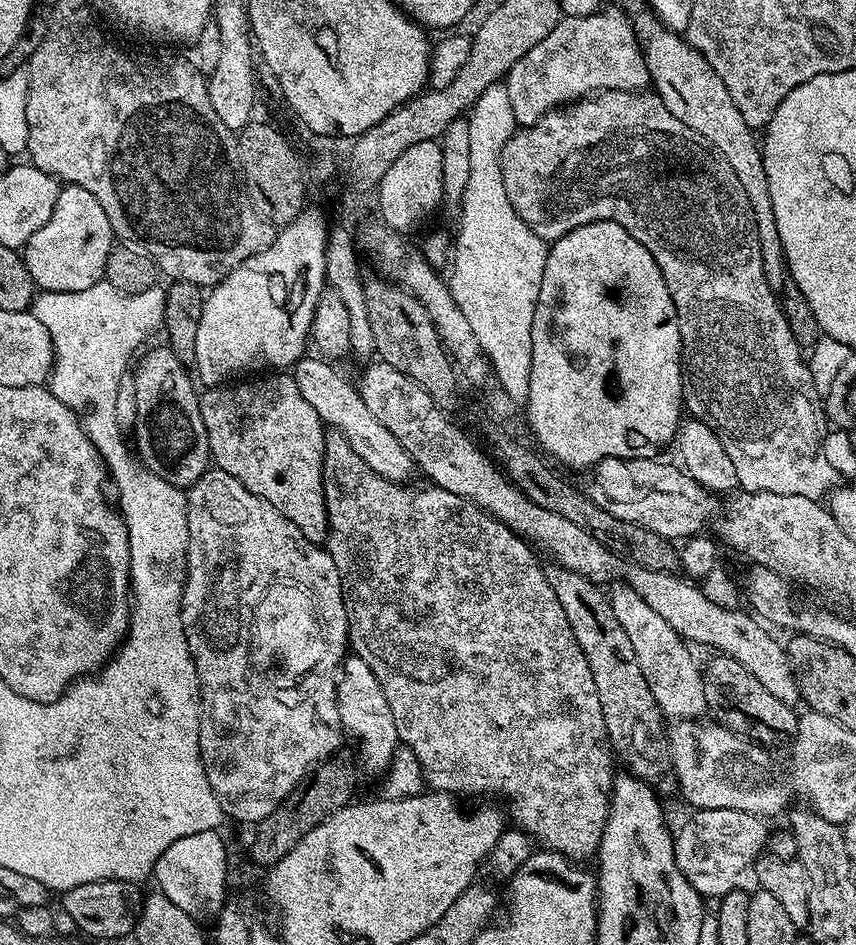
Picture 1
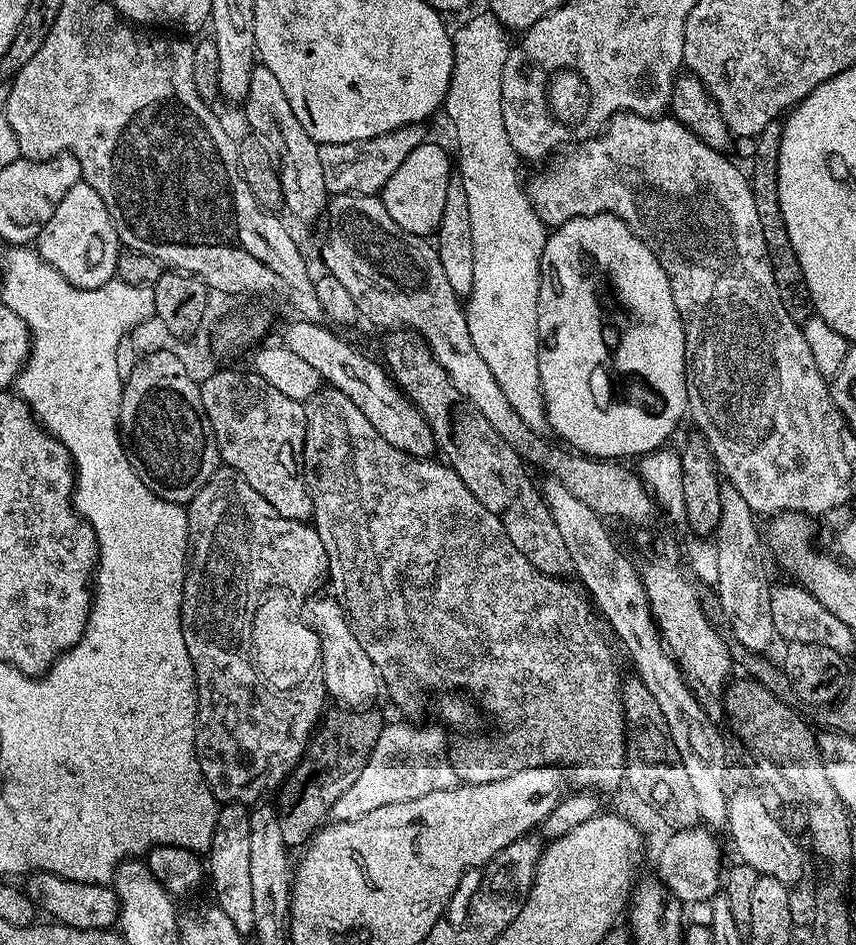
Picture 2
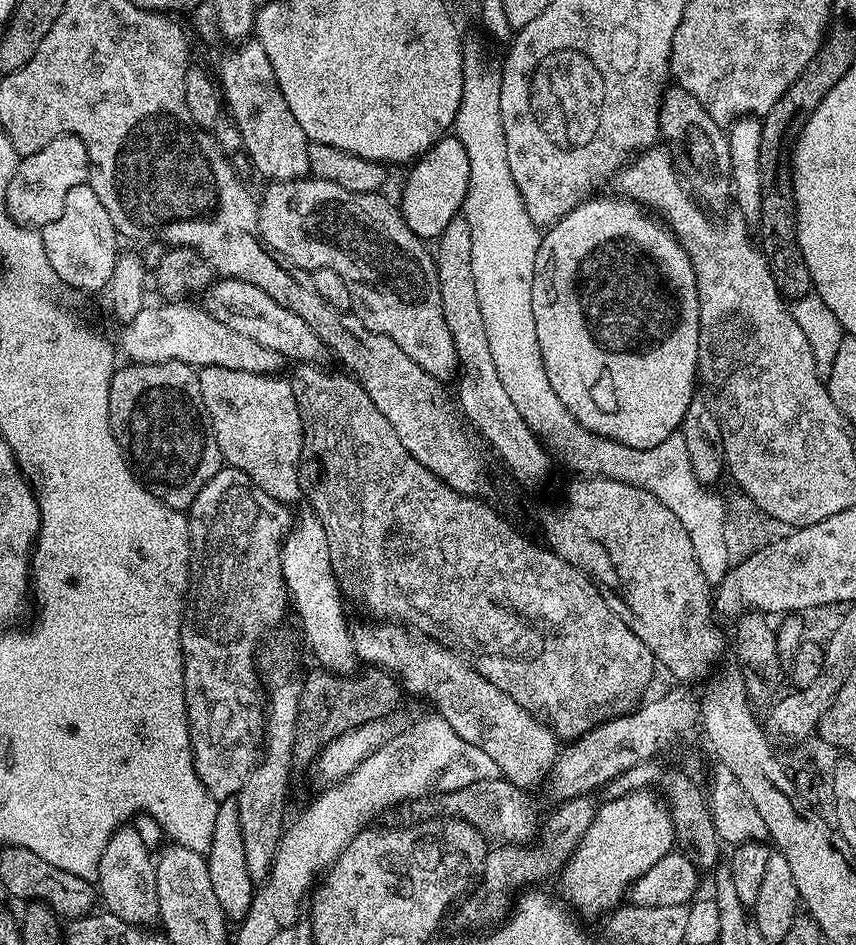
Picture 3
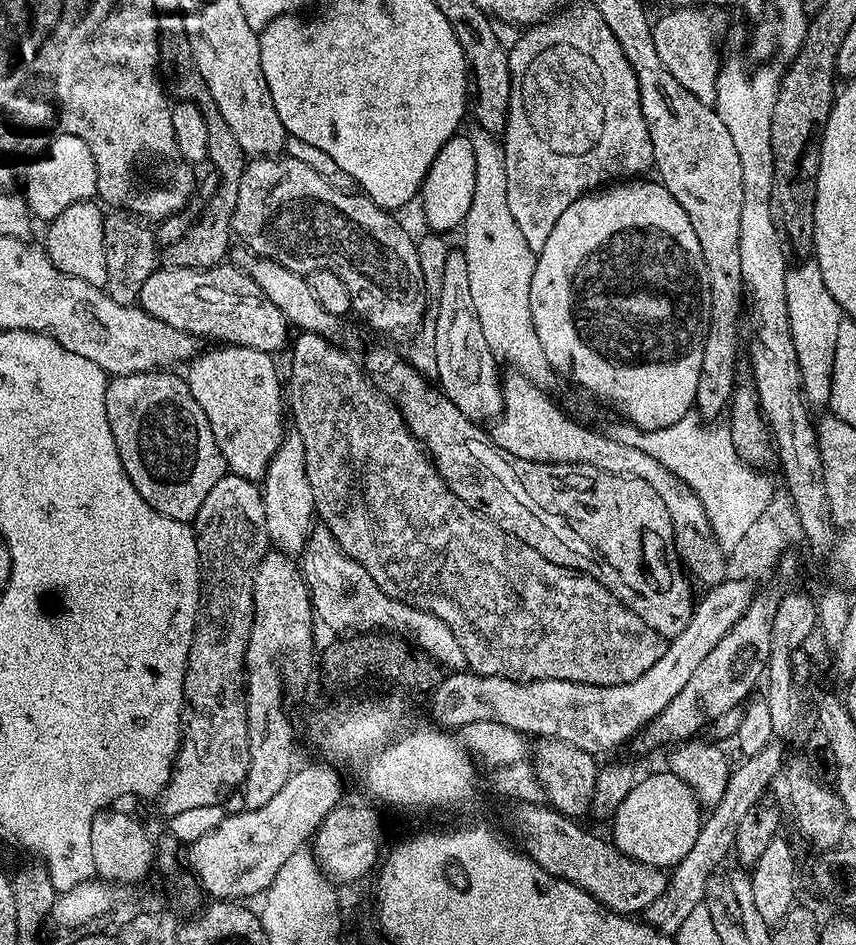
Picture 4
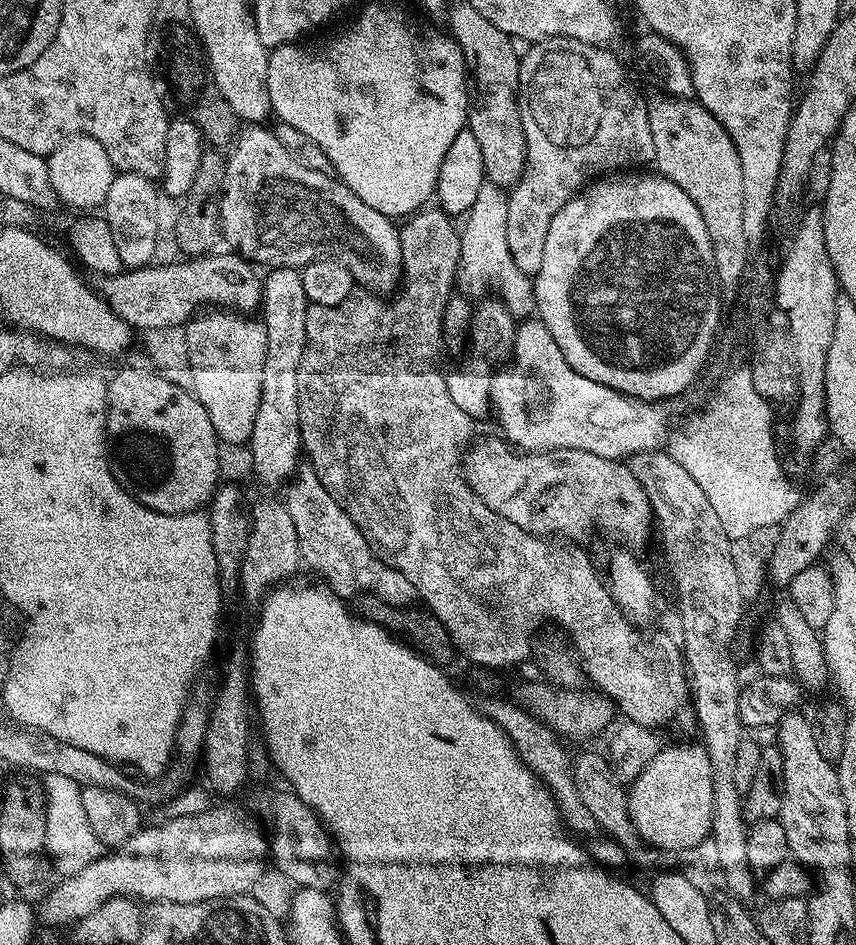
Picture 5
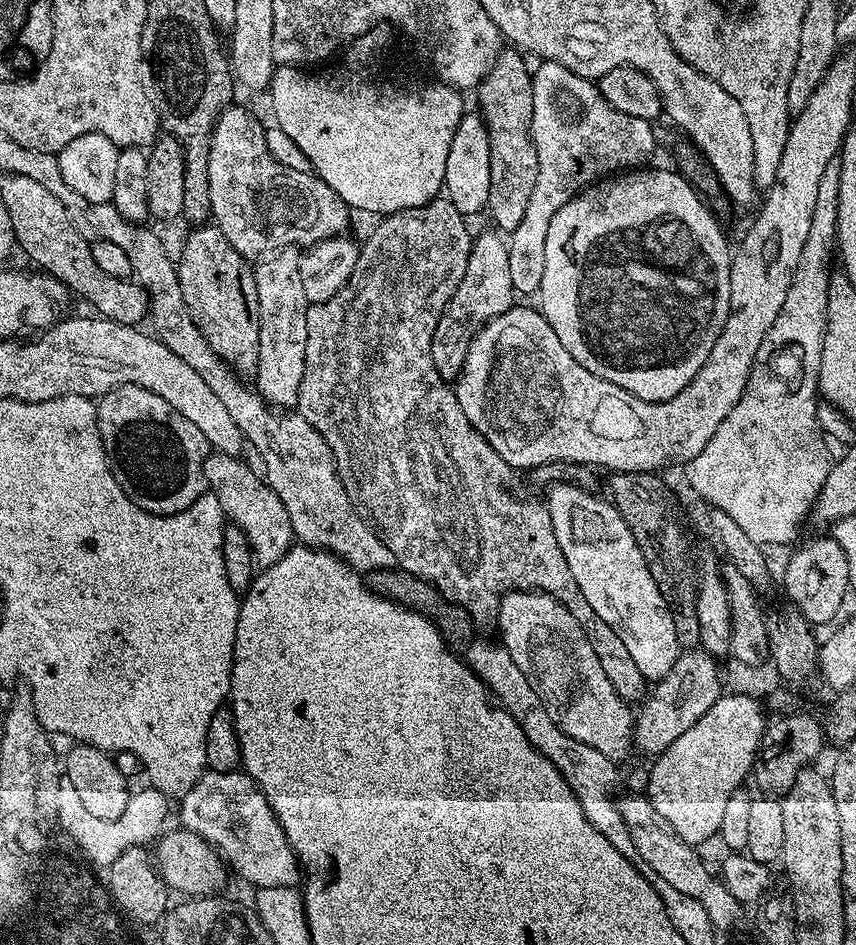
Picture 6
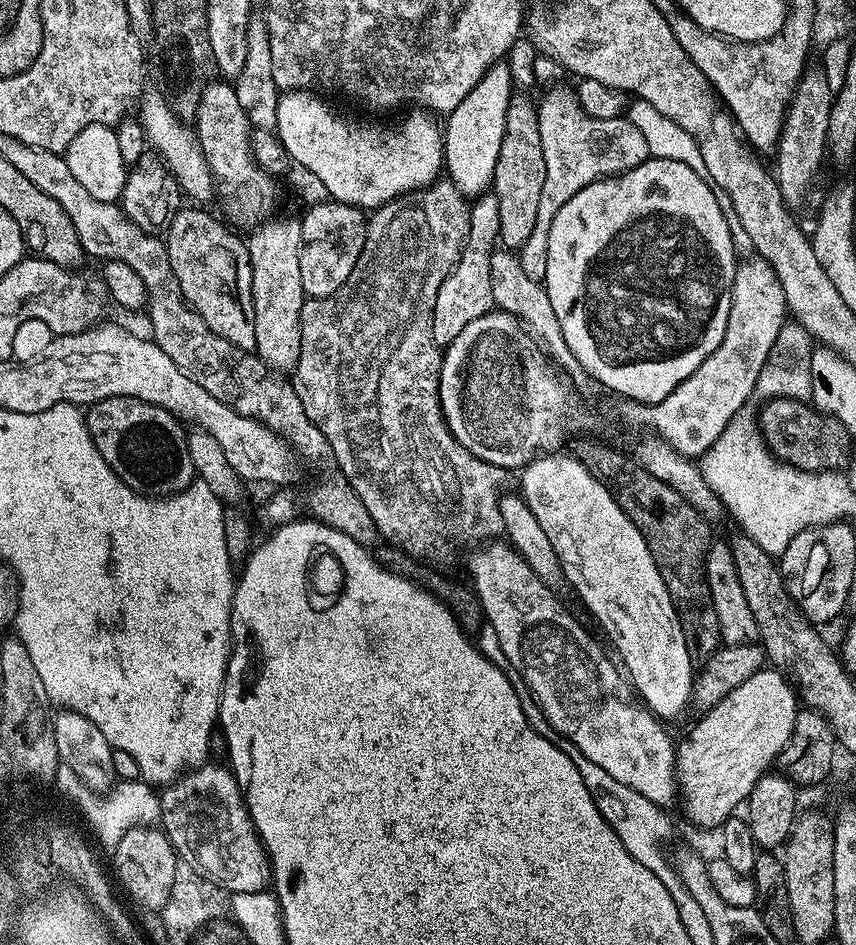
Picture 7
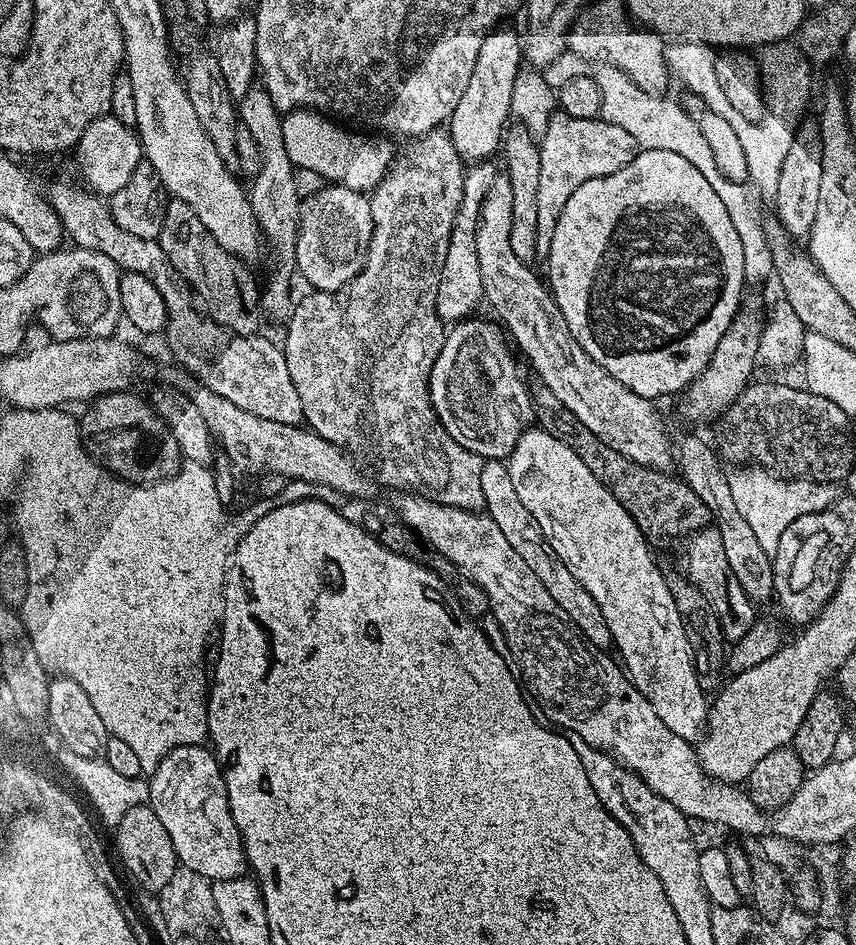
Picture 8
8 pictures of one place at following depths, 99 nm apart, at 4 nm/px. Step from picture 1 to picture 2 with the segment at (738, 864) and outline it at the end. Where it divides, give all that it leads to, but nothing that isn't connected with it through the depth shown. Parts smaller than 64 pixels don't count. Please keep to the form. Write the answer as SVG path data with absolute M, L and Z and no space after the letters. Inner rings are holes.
M704 826L682 828L673 831L671 835L660 848L660 861L656 864L655 875L669 893L685 905L711 900L722 888L720 844L712 837L715 835Z

